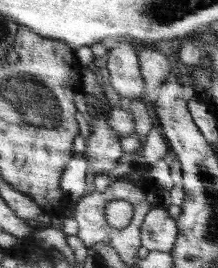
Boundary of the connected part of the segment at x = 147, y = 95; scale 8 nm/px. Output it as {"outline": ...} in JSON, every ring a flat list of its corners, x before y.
{"outline":[[141,50,139,52,141,62,141,76,143,80,143,97,139,99,143,103,155,103,159,87,167,82,172,68,167,58,157,50]]}

